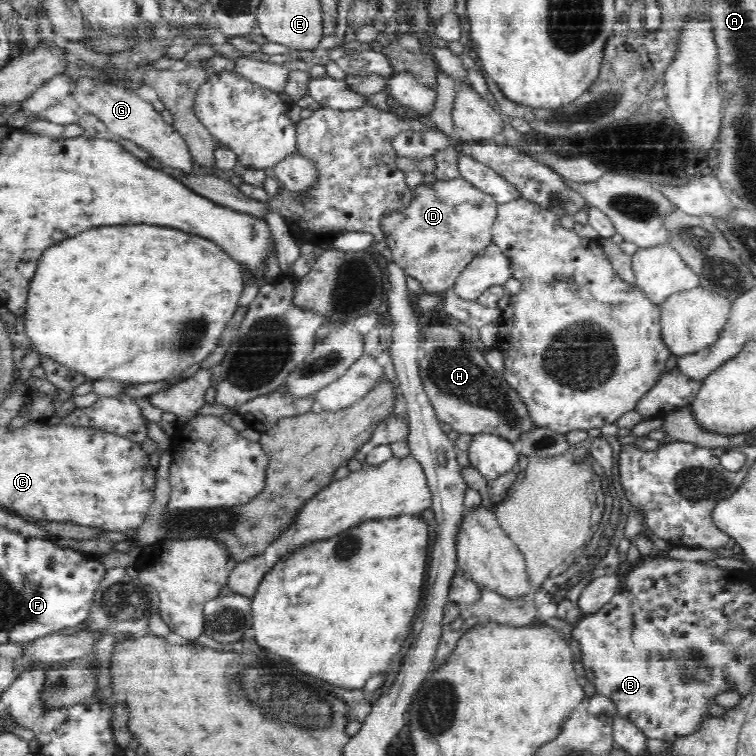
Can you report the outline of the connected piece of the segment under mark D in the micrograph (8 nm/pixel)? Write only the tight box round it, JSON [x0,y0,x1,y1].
[383,175,499,294]

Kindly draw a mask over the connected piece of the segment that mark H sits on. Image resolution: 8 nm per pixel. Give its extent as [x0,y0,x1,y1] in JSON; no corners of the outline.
[419,322,537,444]

